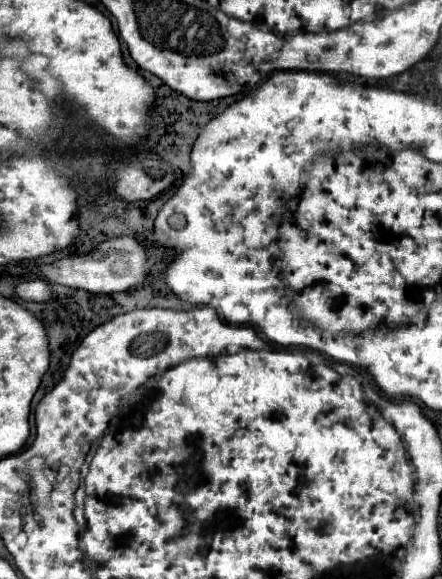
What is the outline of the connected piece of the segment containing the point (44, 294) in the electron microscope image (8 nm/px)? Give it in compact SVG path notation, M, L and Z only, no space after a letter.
M30 280L16 286L16 294L24 302L48 302L52 298L52 288L44 280Z

